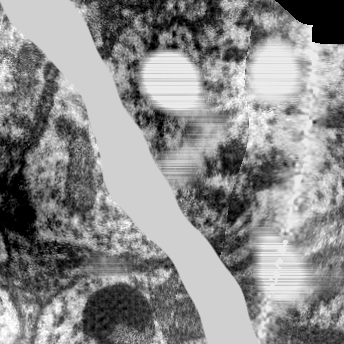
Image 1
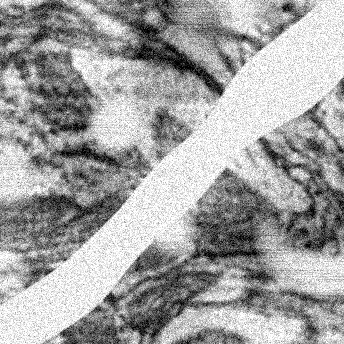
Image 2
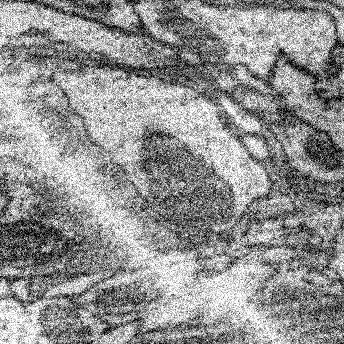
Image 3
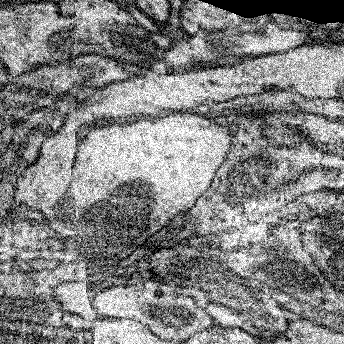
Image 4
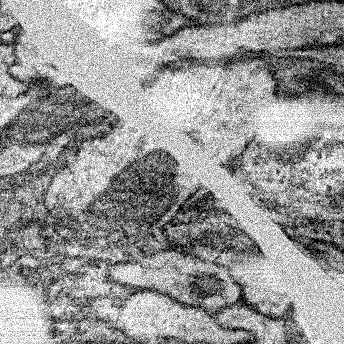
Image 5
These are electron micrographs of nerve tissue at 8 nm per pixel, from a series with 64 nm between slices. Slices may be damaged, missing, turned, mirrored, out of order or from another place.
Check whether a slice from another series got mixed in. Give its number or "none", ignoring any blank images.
1

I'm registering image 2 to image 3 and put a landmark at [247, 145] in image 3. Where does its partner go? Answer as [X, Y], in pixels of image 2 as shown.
[295, 175]

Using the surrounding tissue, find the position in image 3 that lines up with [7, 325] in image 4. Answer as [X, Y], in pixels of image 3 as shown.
[295, 313]

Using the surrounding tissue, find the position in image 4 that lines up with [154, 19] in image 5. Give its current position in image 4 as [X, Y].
[58, 44]

